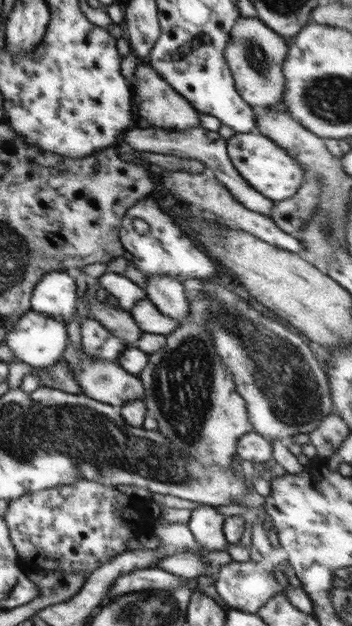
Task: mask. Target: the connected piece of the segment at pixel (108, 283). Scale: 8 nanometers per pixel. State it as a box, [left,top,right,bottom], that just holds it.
[96,272,147,313]

